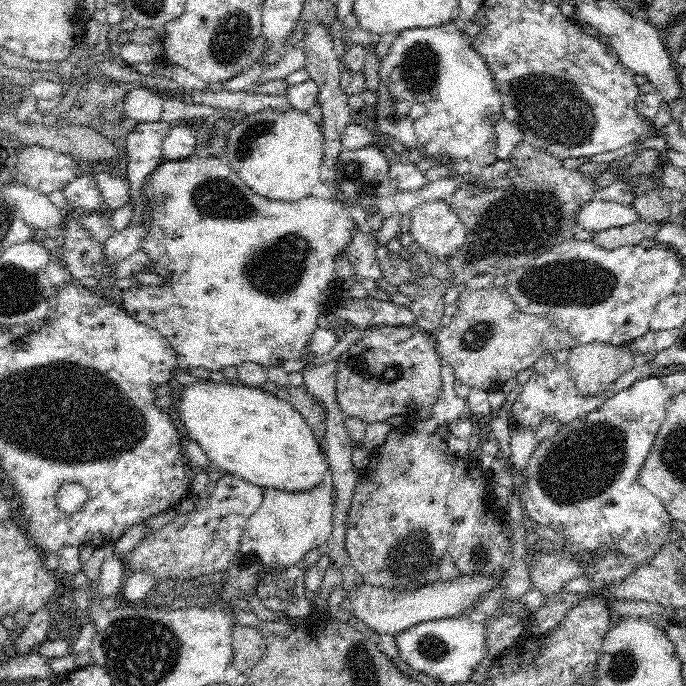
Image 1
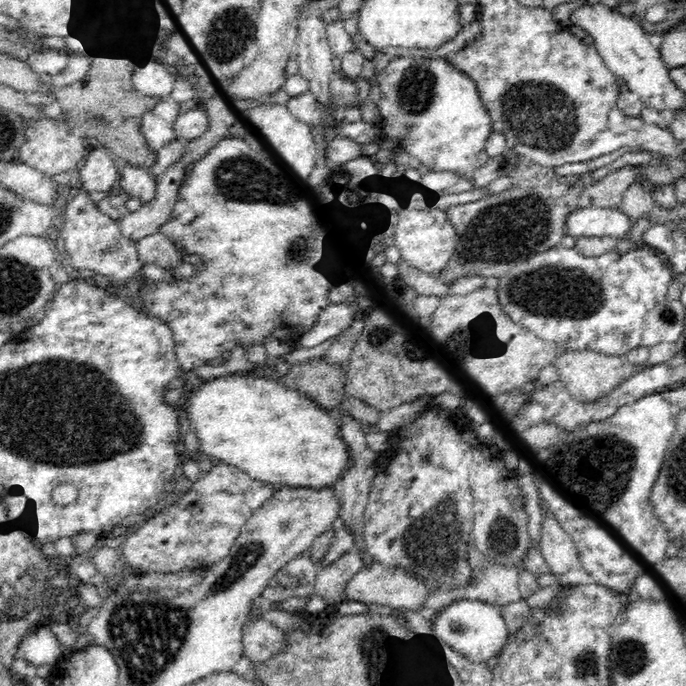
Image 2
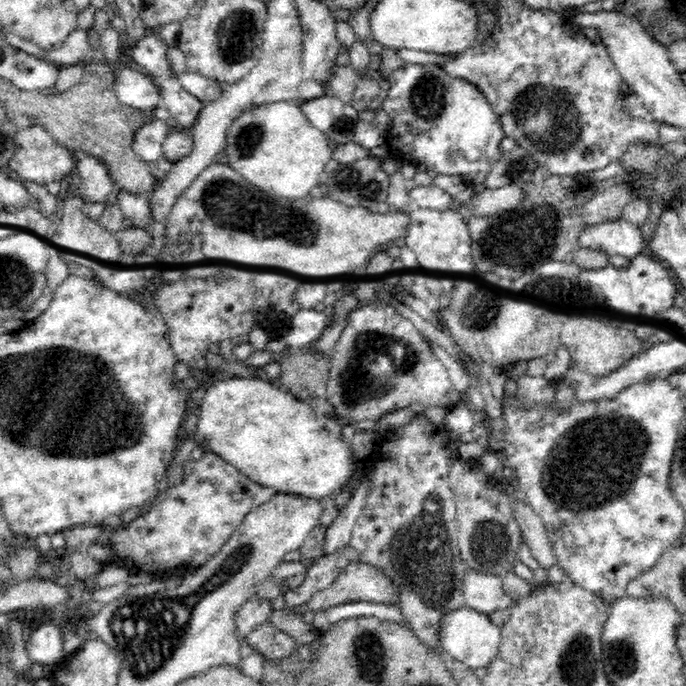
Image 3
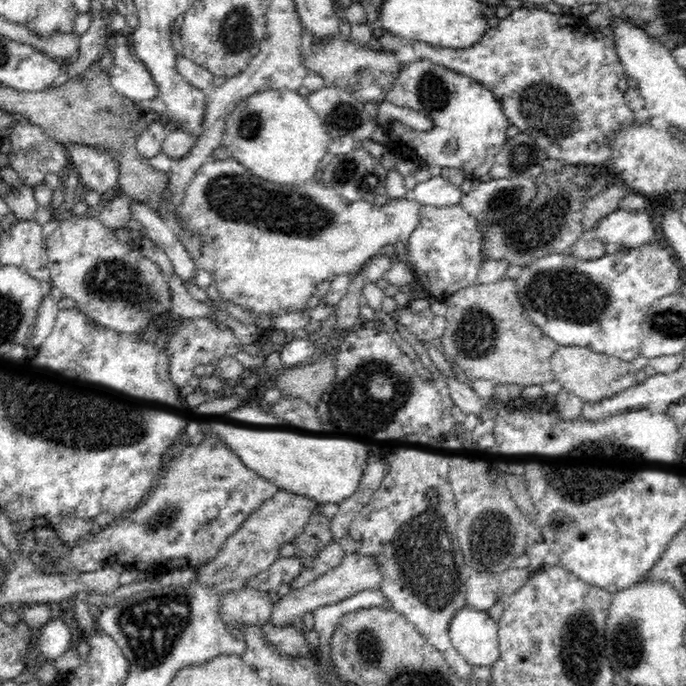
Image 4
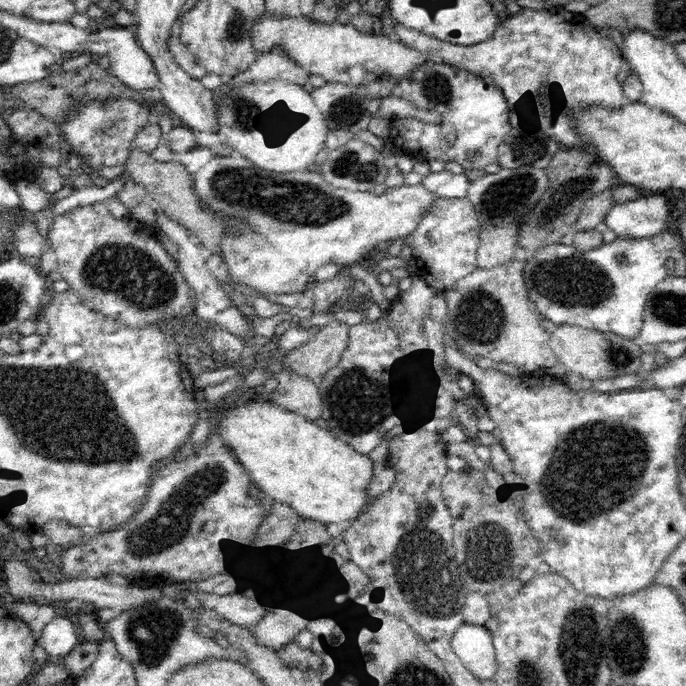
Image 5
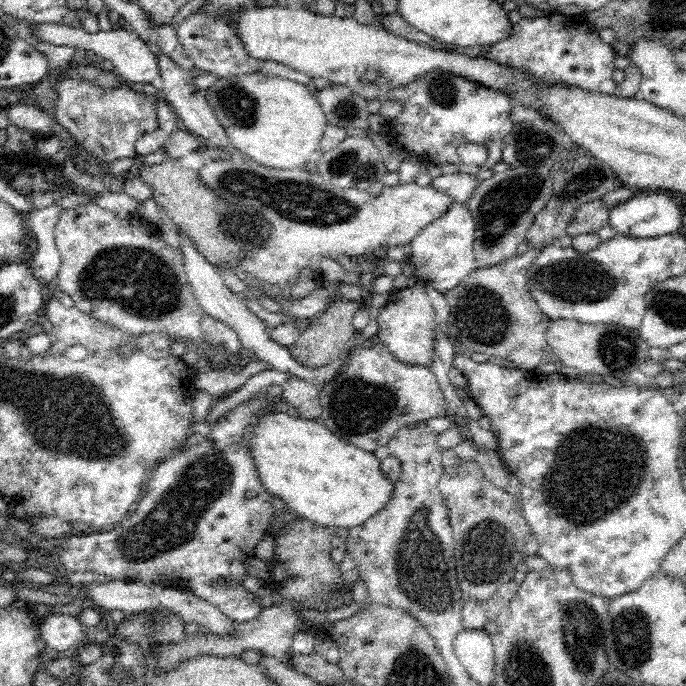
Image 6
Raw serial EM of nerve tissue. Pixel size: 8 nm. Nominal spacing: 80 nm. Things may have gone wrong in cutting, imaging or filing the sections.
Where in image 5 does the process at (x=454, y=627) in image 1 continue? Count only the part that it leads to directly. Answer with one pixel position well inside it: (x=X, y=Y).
(x=474, y=644)

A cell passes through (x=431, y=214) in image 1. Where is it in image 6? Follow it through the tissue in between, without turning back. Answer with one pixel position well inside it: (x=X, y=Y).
(x=443, y=255)

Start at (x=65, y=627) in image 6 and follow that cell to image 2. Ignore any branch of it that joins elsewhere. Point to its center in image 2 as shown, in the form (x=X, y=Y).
(x=41, y=648)

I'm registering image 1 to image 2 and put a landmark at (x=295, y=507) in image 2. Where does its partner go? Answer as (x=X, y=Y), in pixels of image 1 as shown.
(x=290, y=516)

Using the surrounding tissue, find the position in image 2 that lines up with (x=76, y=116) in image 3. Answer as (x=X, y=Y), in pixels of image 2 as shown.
(x=86, y=100)

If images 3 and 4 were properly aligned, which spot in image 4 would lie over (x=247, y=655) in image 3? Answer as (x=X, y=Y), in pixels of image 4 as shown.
(x=248, y=650)

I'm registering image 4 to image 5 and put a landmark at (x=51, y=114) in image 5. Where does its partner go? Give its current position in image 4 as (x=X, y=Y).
(x=49, y=123)

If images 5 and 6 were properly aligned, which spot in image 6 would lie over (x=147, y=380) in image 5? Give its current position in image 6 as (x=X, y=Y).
(x=147, y=380)

